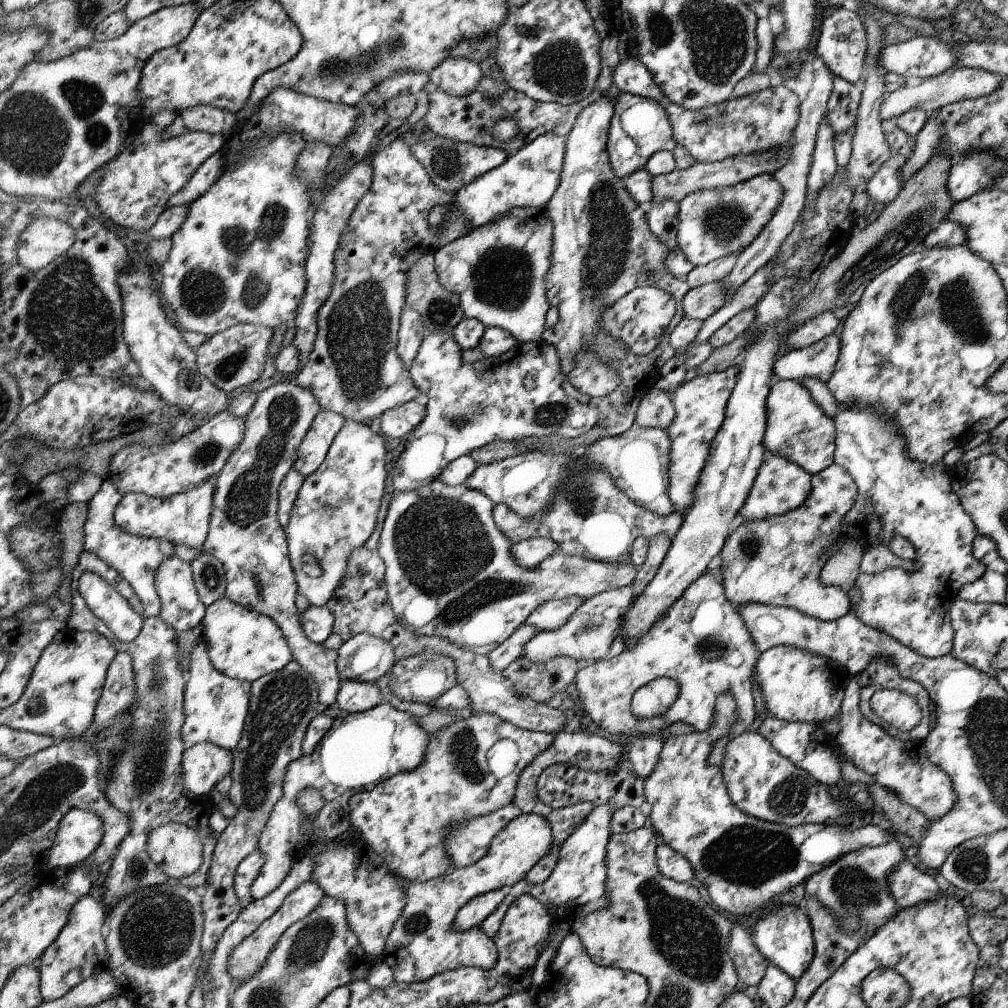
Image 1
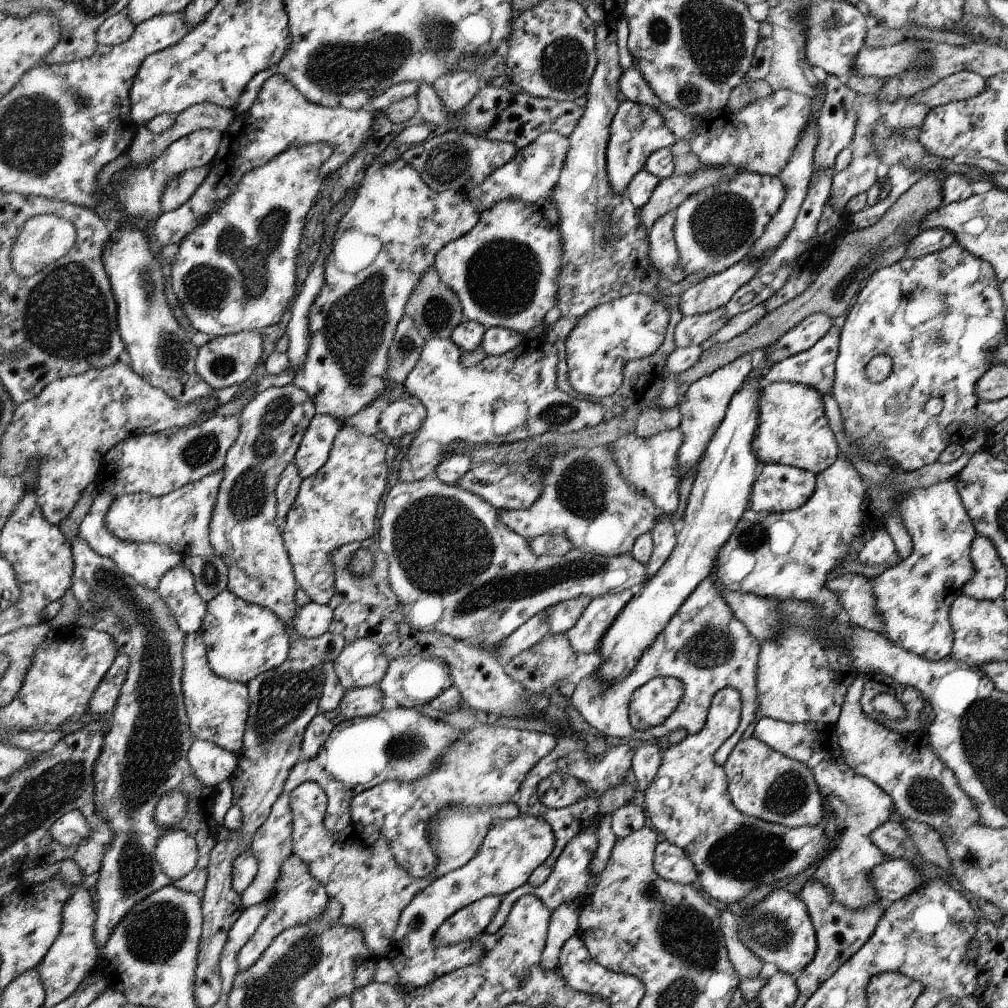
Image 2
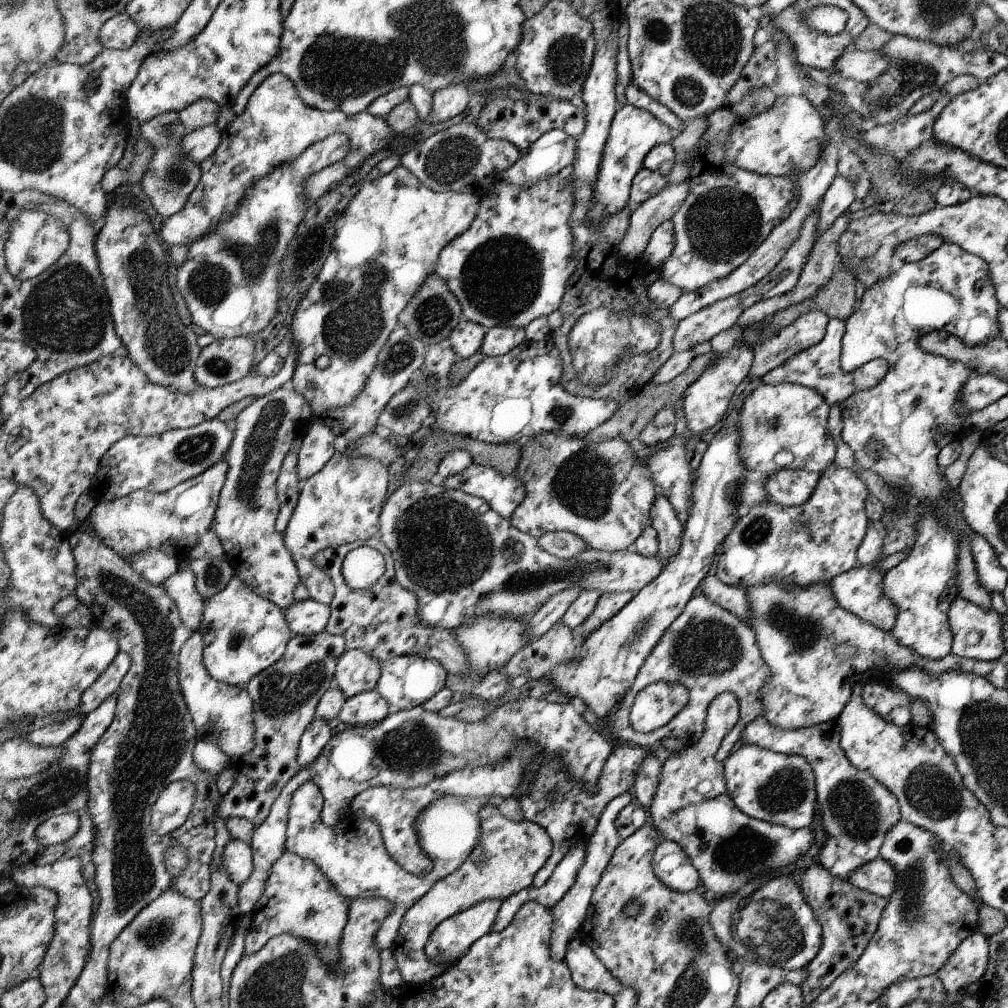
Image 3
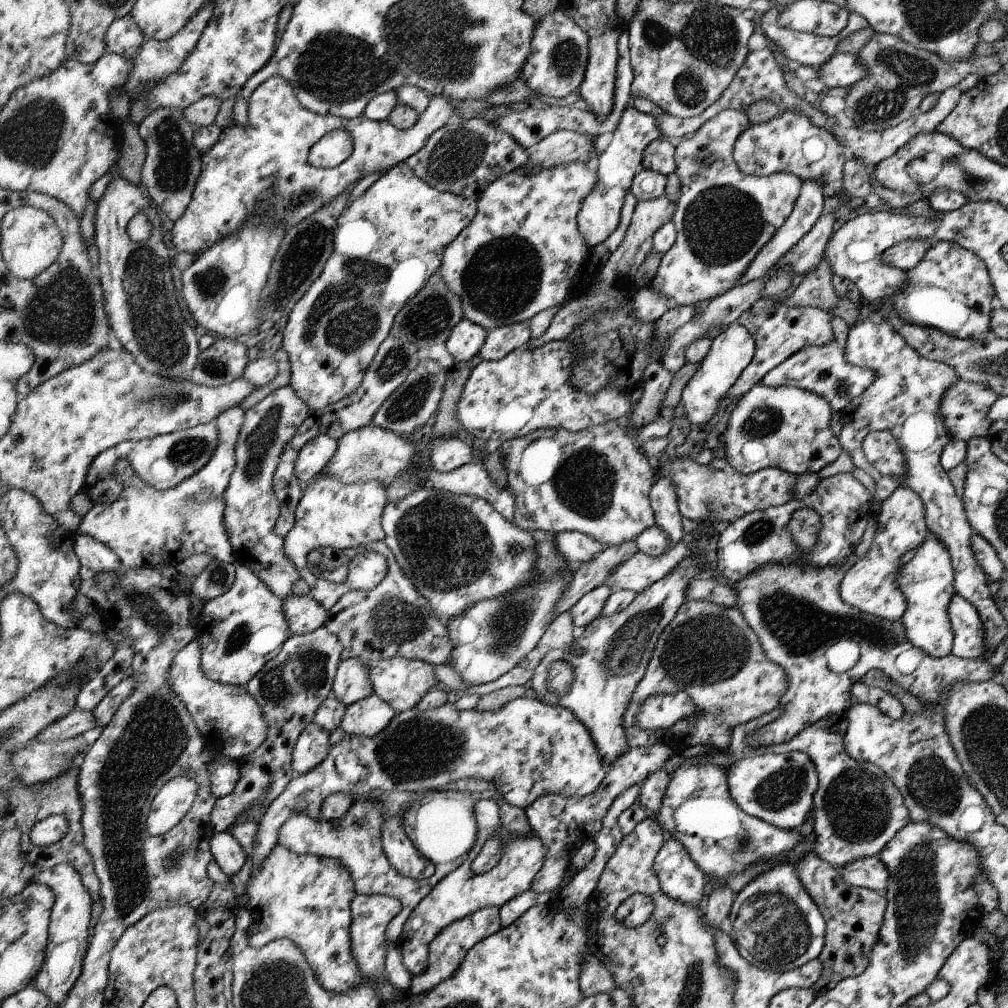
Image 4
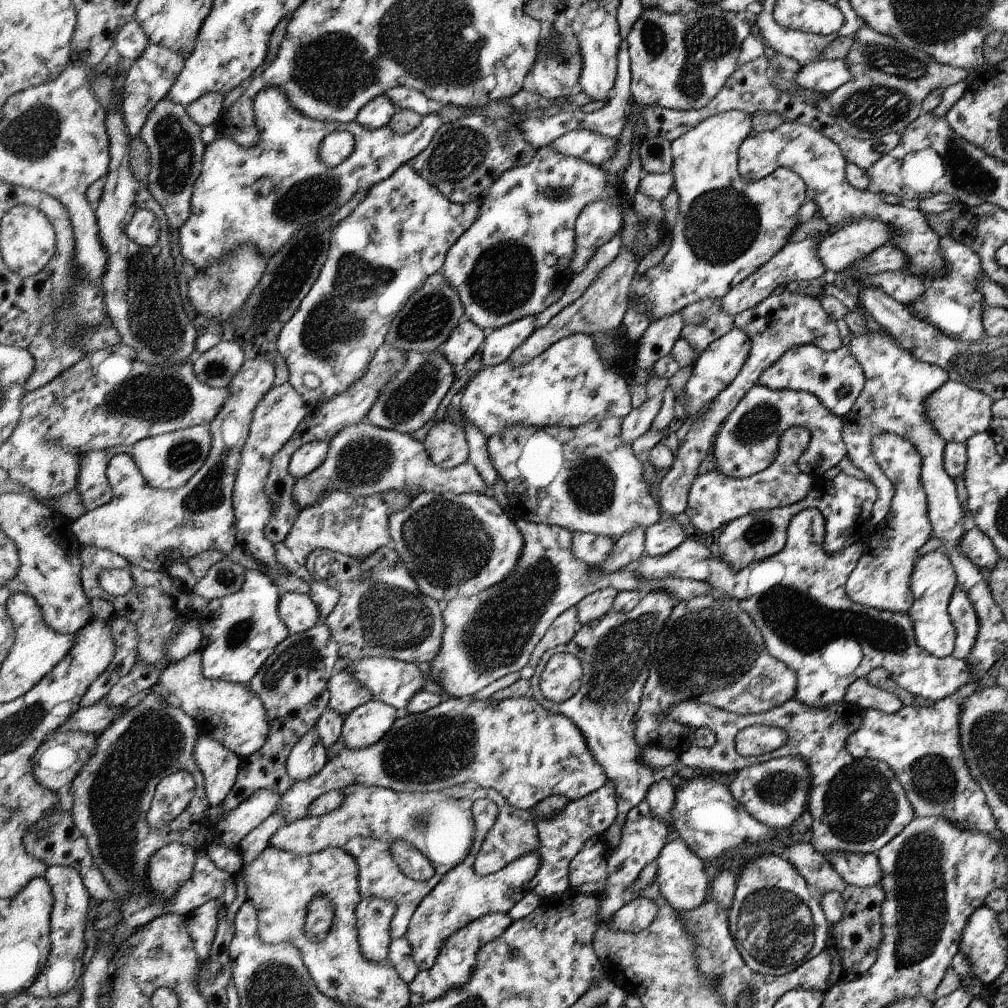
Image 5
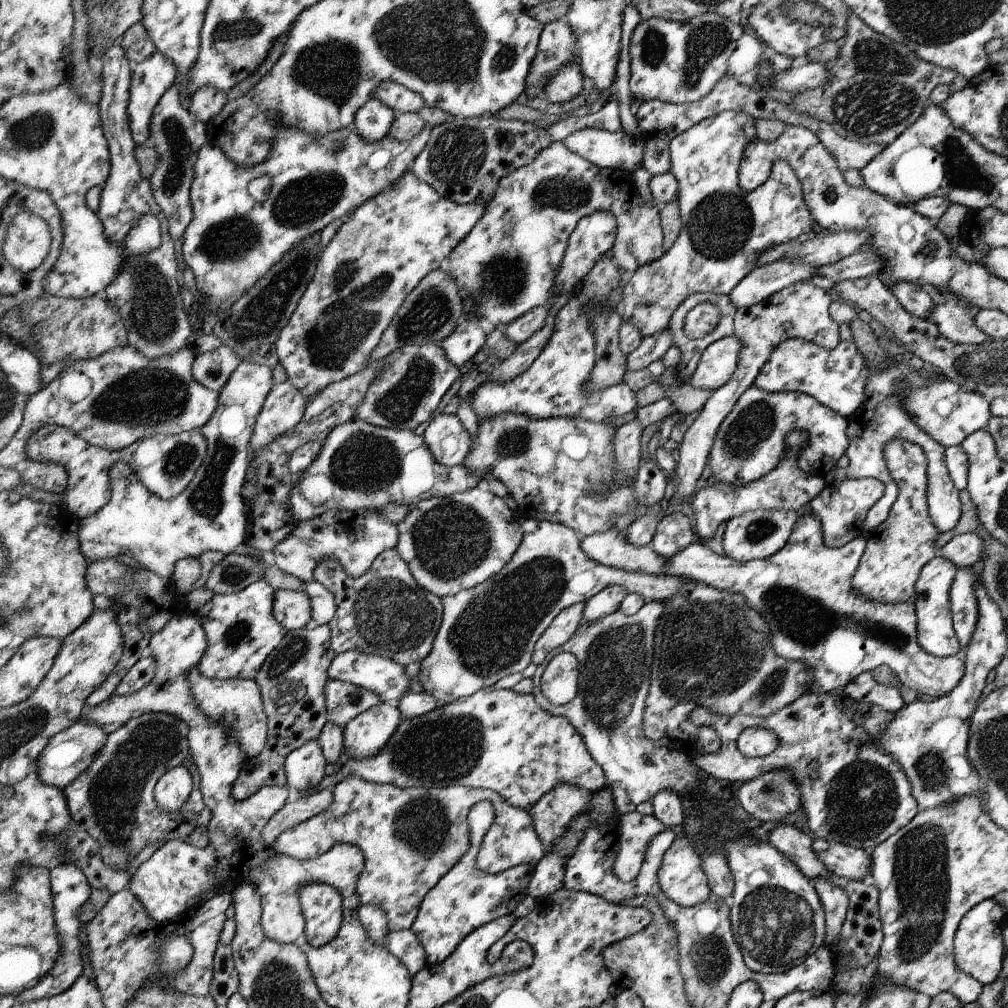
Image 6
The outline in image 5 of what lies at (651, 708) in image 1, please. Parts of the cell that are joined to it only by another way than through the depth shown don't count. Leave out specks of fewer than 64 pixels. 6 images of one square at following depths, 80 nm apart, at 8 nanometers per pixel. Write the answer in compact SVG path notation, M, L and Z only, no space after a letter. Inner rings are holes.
M792 698L771 711L755 715L737 715L706 703L684 701L665 711L661 719L678 721L682 725L696 728L704 727L715 733L718 742L714 747L694 747L681 758L682 766L700 768L702 772L738 775L743 768L754 767L770 759L784 756L804 759L810 766L811 774L812 788L806 808L813 818L811 843L825 856L832 851L876 853L916 817L908 792L892 768L884 761L872 757L857 759L848 750L848 739L860 728L863 712L864 709L850 704L846 699L836 704L811 707ZM767 727L784 729L787 734L786 743L771 753L744 757L735 747L740 733Z

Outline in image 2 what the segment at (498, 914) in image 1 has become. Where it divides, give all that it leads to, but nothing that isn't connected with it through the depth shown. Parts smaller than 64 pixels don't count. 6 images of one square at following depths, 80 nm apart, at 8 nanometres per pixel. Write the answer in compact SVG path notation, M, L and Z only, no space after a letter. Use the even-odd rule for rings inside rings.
M600 819L596 820L587 829L584 828L579 835L576 835L570 843L564 846L564 850L562 850L562 854L560 854L558 860L555 862L554 868L546 882L542 883L539 887L526 883L510 894L502 896L502 906L499 907L498 914L494 916L491 923L487 926L486 932L488 934L496 934L496 932L502 930L504 923L510 918L516 902L526 895L538 897L552 912L558 910L564 903L576 901L578 904L582 904L582 902L591 901L592 894L594 894L595 888L599 884L599 875L594 875L591 872L591 860L595 858L595 852L598 851L599 846L597 828L599 822Z

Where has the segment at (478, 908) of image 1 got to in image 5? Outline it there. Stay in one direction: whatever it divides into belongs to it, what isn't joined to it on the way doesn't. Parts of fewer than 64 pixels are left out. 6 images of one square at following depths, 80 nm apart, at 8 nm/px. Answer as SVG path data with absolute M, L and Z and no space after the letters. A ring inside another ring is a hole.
M491 913L476 919L474 923L455 933L445 943L436 964L427 971L418 971L418 974L408 984L411 994L409 1006L422 1007L427 1003L442 999L444 995L456 987L464 987L471 980L477 968L477 955L481 948L503 935L512 923L513 920L511 916L508 916L508 913Z

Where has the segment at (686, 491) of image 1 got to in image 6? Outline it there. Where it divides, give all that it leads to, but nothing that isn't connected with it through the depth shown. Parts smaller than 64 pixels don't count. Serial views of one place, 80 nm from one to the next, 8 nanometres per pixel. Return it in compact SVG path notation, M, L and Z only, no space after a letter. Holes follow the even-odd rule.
M736 336L724 337L707 346L690 384L712 389L723 387L738 368L742 342Z

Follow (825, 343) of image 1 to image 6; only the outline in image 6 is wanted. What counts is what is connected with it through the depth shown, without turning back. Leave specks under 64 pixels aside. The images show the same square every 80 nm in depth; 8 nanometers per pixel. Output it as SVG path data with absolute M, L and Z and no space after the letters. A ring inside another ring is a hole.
M839 325L839 343L828 350L803 338L789 338L781 342L768 357L755 380L758 388L771 393L798 391L816 397L842 416L852 416L866 402L867 380L870 378L869 362L859 351L851 328Z

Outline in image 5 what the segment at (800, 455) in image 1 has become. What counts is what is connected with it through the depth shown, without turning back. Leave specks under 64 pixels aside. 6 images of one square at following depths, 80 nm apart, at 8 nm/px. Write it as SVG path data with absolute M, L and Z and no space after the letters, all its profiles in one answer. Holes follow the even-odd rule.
M756 383L736 408L726 417L715 436L712 453L716 458L716 470L733 479L747 479L766 471L778 458L784 431L792 427L804 427L810 431L811 441L802 453L799 467L811 477L822 479L822 474L834 468L846 456L843 432L845 424L834 416L819 397L806 391L778 389L773 391Z

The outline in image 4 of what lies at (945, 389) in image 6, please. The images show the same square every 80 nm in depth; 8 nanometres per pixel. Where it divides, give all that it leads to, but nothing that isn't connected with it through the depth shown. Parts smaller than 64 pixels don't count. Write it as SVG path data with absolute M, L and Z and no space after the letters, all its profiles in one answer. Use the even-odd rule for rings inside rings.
M958 380L942 400L942 412L950 436L968 442L974 437L986 437L992 424L990 407L998 398L990 387Z

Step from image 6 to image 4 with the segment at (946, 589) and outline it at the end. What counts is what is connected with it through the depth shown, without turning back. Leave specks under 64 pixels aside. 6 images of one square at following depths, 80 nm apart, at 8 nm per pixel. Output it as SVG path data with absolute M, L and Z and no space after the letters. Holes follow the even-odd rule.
M928 535L912 560L898 569L896 578L907 600L906 610L900 618L905 624L907 639L930 656L942 658L950 655L954 633L947 610L957 592L950 550L938 537Z

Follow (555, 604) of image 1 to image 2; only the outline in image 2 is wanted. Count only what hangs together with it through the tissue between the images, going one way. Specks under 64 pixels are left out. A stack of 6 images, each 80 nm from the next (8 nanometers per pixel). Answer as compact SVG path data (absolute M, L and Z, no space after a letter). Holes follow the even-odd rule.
M580 595L575 599L559 602L552 608L546 609L550 635L565 633L574 627L591 602L591 596Z

